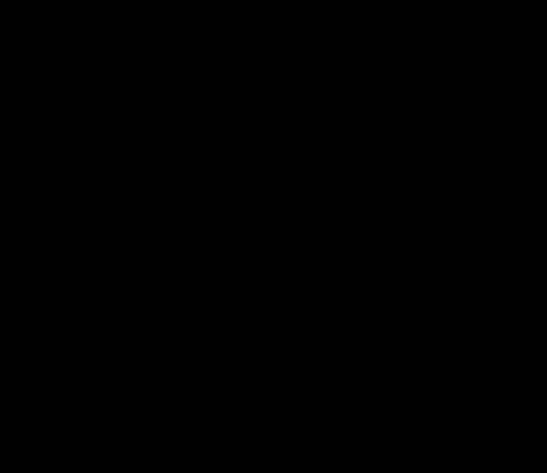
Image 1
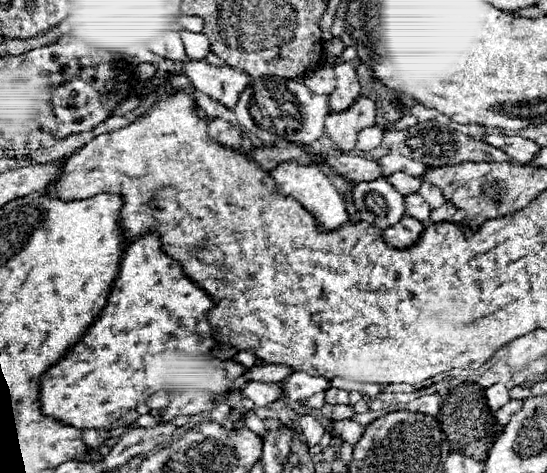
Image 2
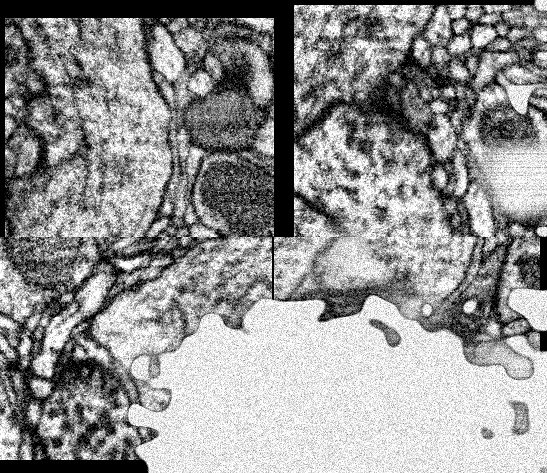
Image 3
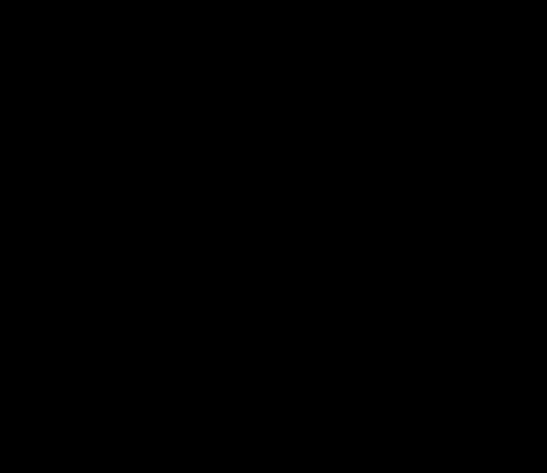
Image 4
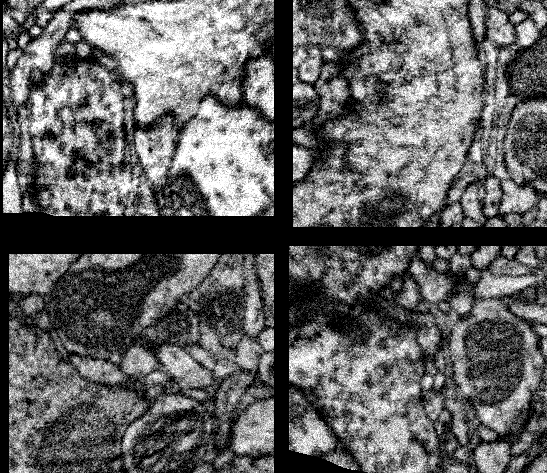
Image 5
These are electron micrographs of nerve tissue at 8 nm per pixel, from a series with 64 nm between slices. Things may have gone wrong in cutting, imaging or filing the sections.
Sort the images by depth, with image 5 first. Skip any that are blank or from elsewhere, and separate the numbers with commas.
5, 3, 2

